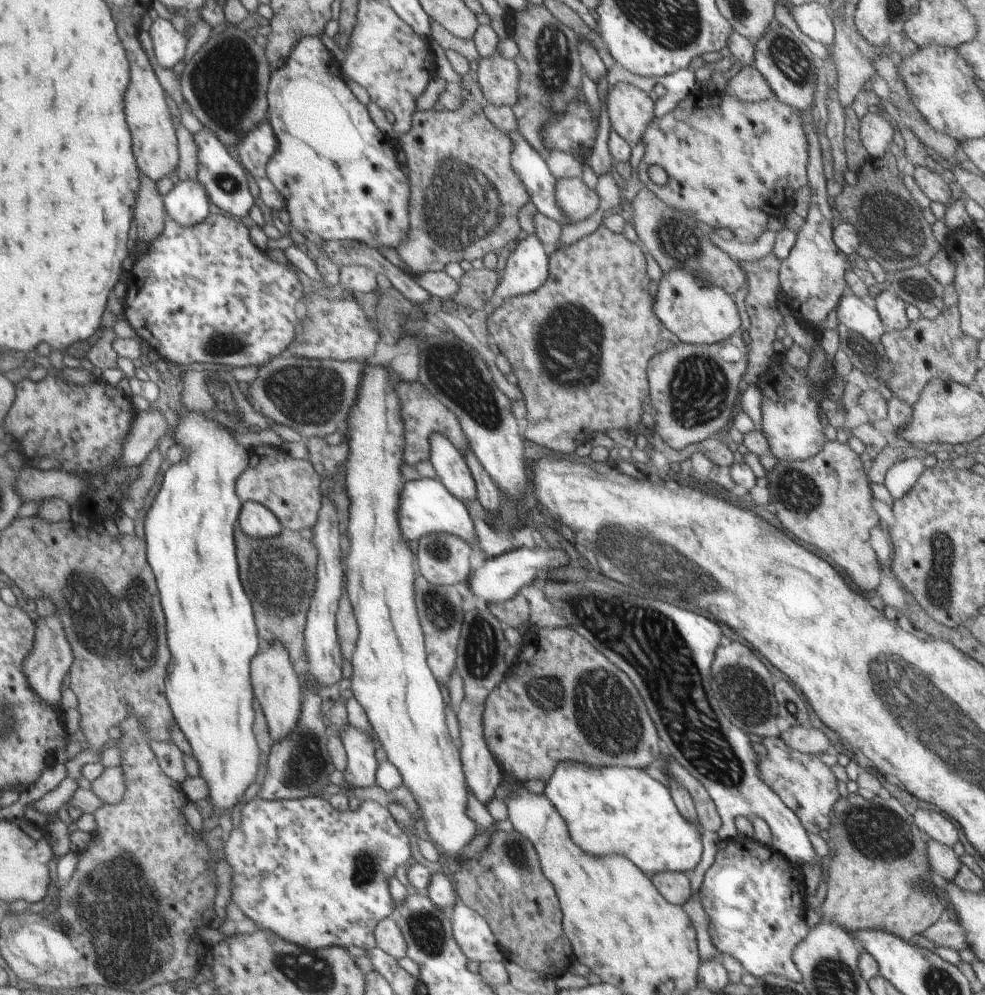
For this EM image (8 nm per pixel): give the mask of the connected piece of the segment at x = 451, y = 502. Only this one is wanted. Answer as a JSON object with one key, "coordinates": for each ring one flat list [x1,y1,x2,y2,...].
{"coordinates":[[417,478,406,481,400,493,400,506,398,507,398,524,401,532,410,541,433,533,447,533,455,535,465,542,473,543,475,532,473,524,467,518,465,506,453,498,453,494,437,480]]}

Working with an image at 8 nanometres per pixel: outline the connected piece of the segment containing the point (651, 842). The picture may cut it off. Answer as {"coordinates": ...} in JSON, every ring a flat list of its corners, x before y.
{"coordinates":[[560,762,542,794,569,822,573,844,589,856,622,856,650,879,665,871,687,873,699,862,701,832,680,813,671,791,643,770]]}

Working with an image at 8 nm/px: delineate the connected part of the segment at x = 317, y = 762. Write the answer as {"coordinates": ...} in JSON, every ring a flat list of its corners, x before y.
{"coordinates":[[300,669,304,697,302,713,296,729,288,737,272,745,268,757,268,767,263,784,256,797,267,800,302,799,305,797,324,796,325,786,331,784,331,778,338,768,329,752,330,734,327,734,329,724,323,715,323,696,319,694,316,682,309,678,306,669]]}

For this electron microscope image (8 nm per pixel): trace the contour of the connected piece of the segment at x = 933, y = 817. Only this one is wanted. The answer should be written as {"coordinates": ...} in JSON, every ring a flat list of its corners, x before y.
{"coordinates":[[916,809,912,814,916,828,925,832,930,839,939,844,954,848,958,844,957,829,951,824,943,813,933,810]]}

